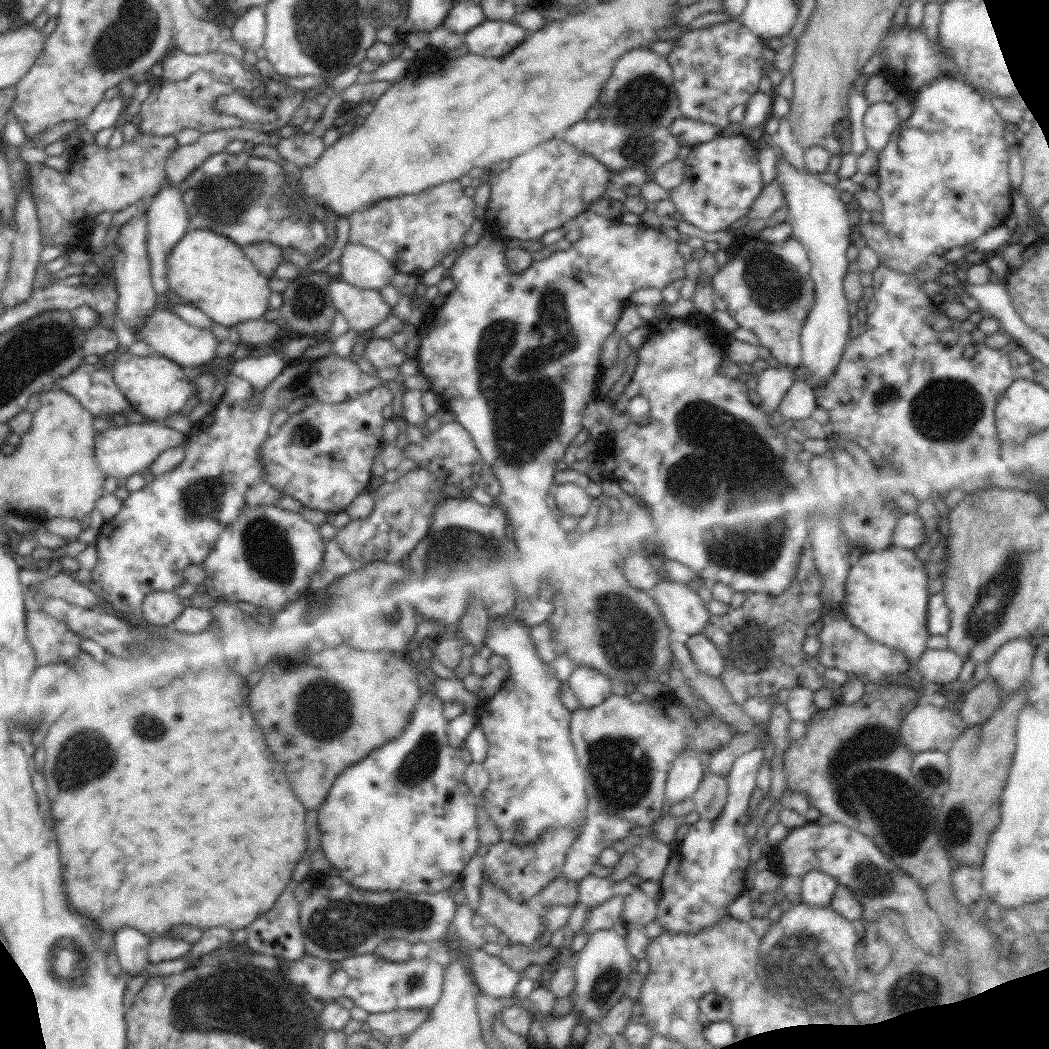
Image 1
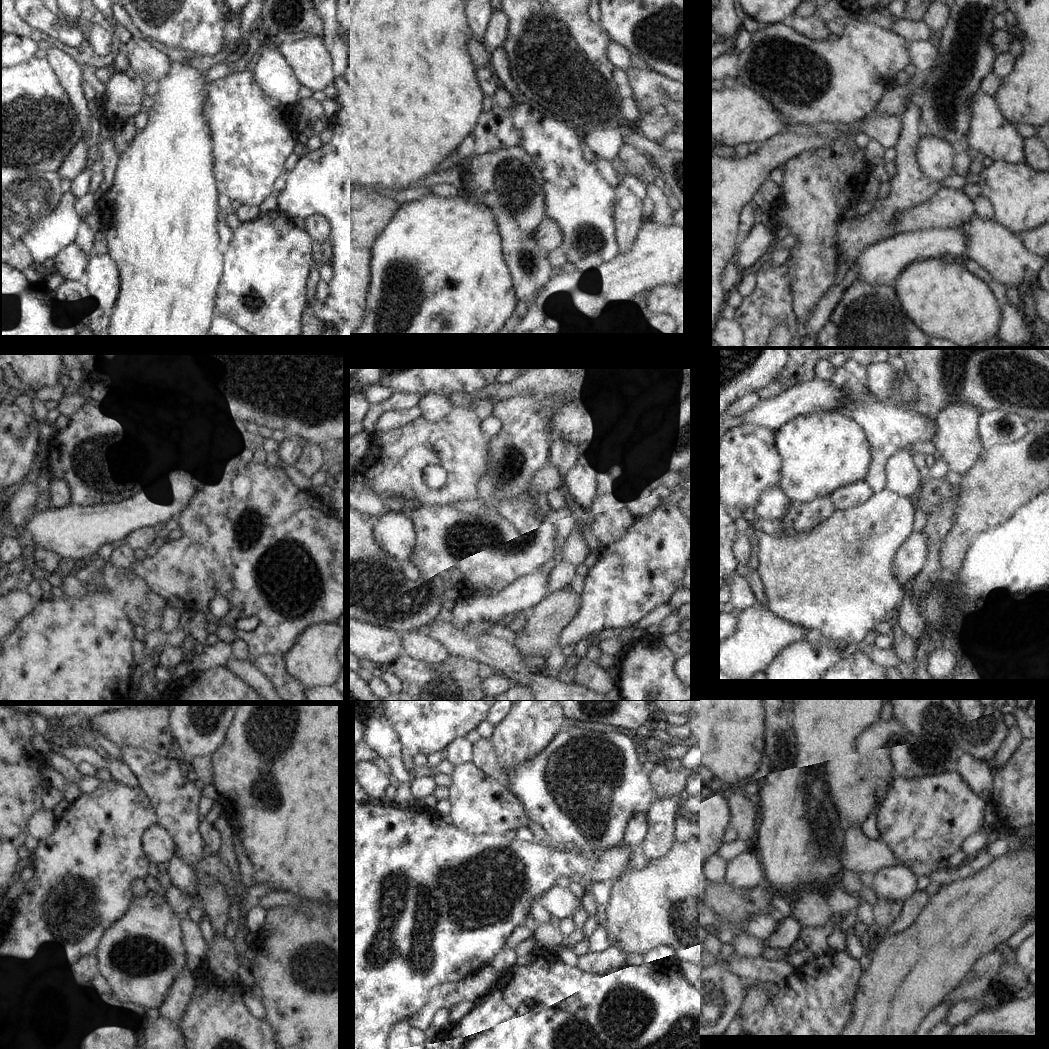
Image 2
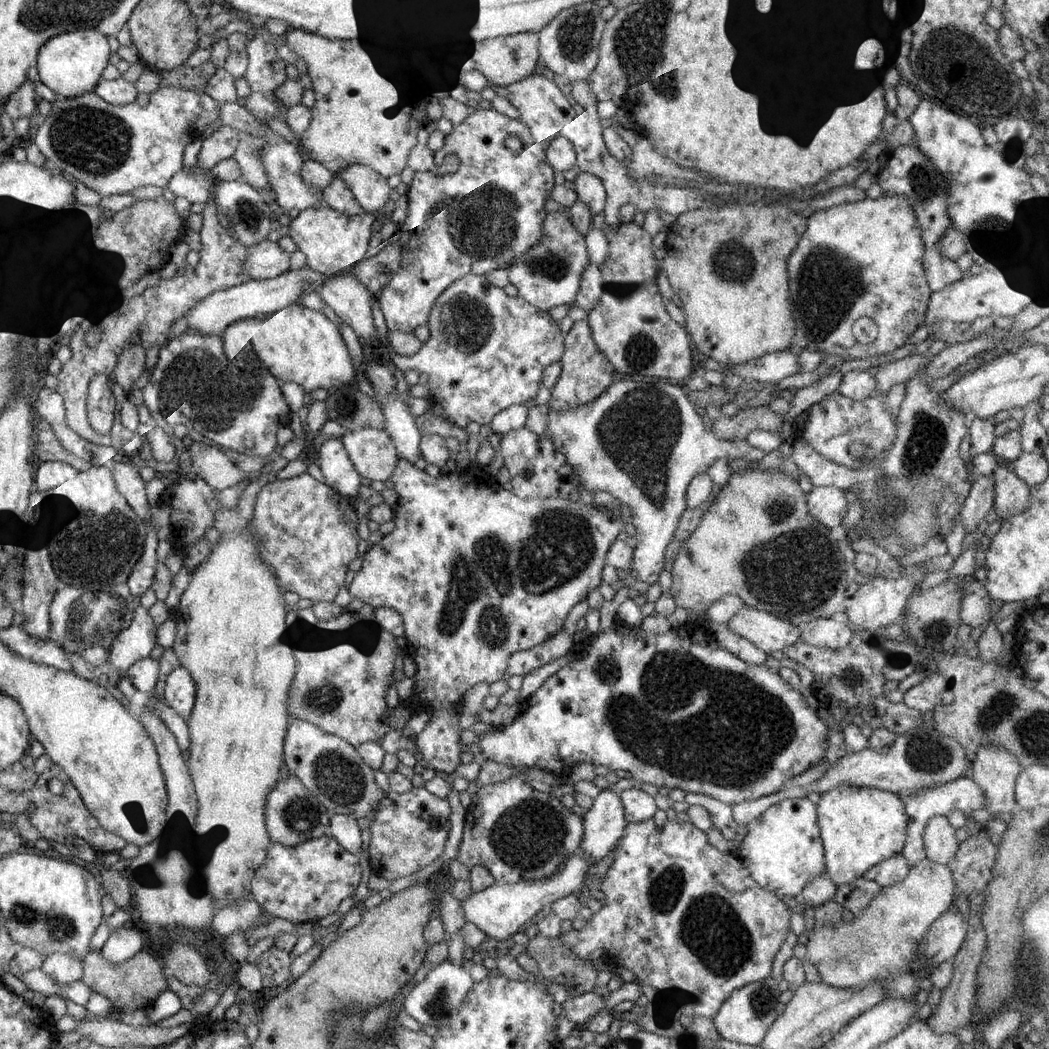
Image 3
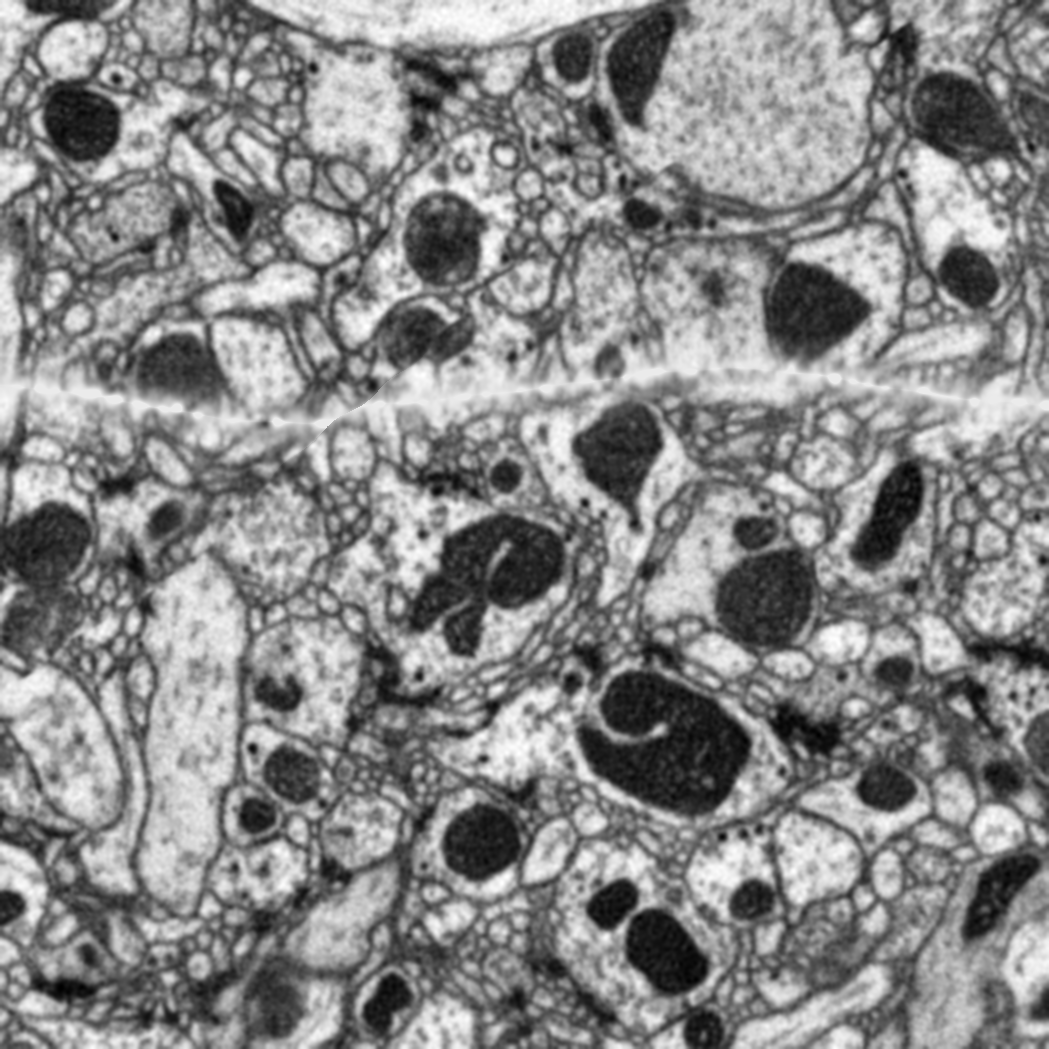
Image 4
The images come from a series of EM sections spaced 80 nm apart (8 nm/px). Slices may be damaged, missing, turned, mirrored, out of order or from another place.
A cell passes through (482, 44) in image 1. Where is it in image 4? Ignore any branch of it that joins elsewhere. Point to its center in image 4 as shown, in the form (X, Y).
(141, 673)

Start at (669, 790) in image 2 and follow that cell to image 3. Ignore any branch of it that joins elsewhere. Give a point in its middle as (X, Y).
(737, 428)

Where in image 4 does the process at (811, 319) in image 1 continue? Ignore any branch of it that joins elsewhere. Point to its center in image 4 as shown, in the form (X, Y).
(446, 924)

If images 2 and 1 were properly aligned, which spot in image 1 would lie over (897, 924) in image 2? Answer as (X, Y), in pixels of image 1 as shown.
(807, 0)

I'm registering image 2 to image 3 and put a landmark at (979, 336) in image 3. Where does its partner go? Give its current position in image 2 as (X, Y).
(562, 373)

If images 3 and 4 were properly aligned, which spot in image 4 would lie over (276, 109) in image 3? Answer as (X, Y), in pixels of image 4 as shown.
(271, 104)

